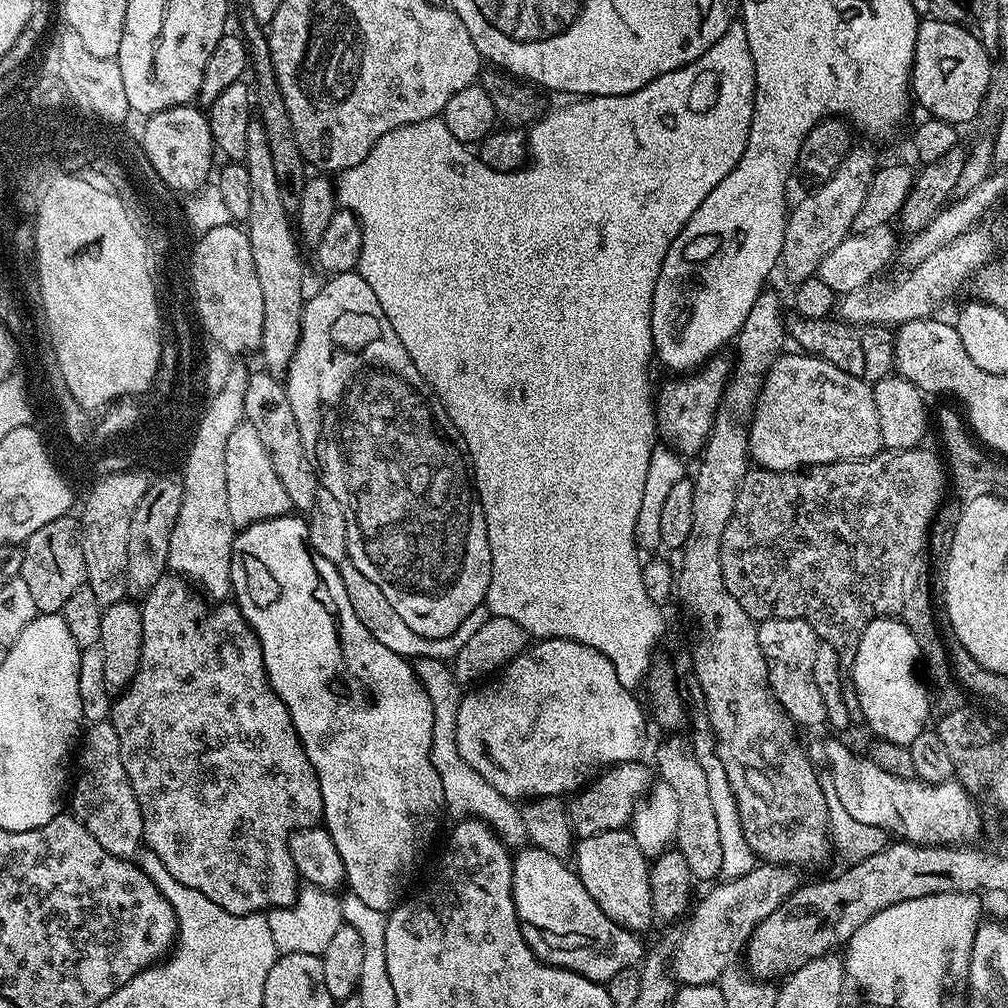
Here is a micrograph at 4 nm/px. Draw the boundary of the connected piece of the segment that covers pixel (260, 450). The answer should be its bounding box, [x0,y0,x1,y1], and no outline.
[226,422,293,529]

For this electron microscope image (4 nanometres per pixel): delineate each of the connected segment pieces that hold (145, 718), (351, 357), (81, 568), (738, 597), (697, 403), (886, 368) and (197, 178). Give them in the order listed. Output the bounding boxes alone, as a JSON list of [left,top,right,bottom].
[[110,574,323,916],[286,271,492,640],[19,514,88,613],[720,446,946,670],[654,358,730,454],[786,316,895,385],[142,104,214,194]]

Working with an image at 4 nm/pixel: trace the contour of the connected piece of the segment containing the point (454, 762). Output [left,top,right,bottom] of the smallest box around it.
[414,656,528,846]

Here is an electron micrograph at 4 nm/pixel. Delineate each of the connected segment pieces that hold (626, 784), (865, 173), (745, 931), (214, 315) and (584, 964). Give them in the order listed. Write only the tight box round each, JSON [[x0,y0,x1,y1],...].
[[567,762,650,837],[779,146,878,282],[670,862,801,985],[190,222,264,358],[512,846,646,982]]

